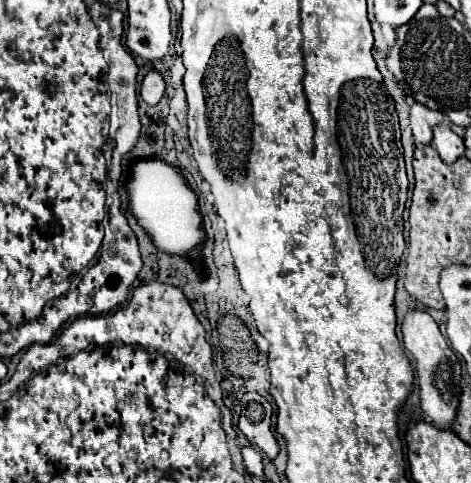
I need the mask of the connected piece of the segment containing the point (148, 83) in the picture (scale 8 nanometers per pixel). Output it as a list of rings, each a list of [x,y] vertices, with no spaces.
[[[151,71],[145,75],[141,83],[141,97],[147,105],[157,105],[165,93],[165,79],[159,71]]]

